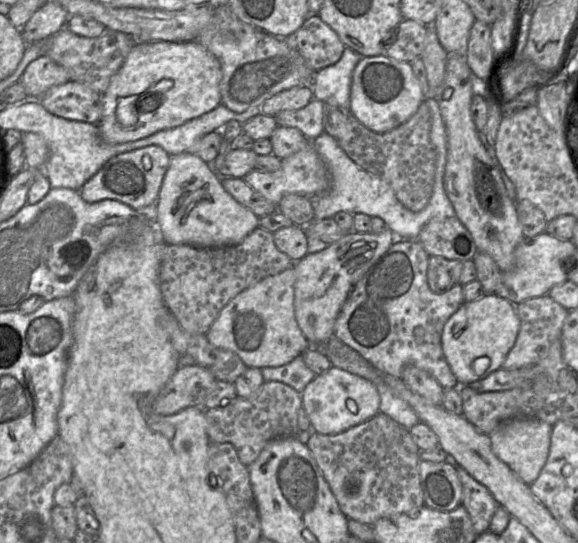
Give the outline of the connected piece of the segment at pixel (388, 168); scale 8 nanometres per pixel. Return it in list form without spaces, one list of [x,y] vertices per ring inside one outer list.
[[[425,100],[408,121],[384,133],[368,129],[350,109],[327,102],[324,102],[323,125],[324,131],[335,138],[358,166],[387,181],[407,209],[419,212],[427,206],[433,192],[437,153],[430,139],[431,114]]]

